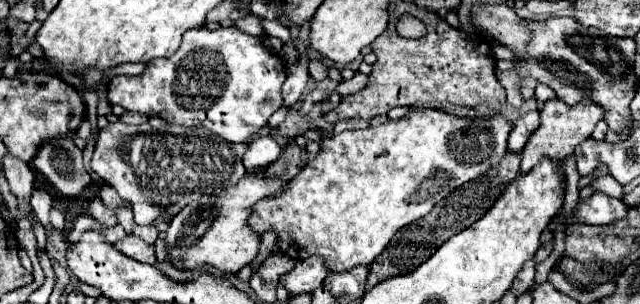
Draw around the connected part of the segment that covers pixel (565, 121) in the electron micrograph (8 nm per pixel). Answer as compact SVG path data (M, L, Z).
M553 98L549 102L545 102L543 110L541 110L541 126L531 134L529 142L525 144L523 152L521 152L521 172L529 172L541 158L549 158L553 162L561 162L567 156L573 154L573 148L581 142L585 142L587 138L591 138L595 124L603 118L603 108L593 104L591 100L583 100L581 104L569 106L565 102L561 102L559 98Z

